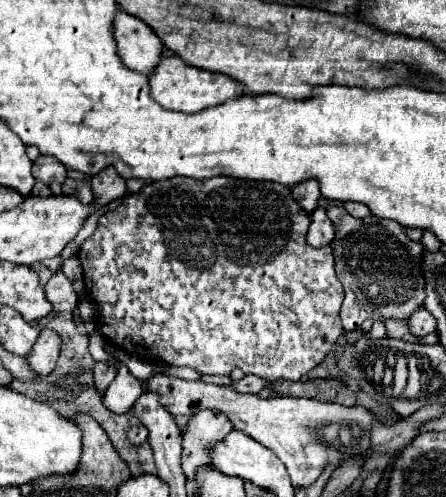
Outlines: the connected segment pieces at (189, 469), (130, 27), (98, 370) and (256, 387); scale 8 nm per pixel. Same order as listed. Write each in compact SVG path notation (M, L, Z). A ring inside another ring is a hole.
M201 410L191 416L191 420L181 428L181 464L187 480L193 480L199 468L213 468L211 448L231 430L233 426L225 416L221 416L221 412Z
M123 10L117 12L113 32L123 64L129 70L149 76L155 70L155 66L161 62L165 48L157 38L157 34L145 22L125 14Z
M97 362L95 364L95 370L93 370L93 376L95 376L95 388L99 394L103 394L107 390L107 386L111 384L111 380L115 378L117 370L105 362Z
M245 376L243 380L237 380L233 384L233 388L237 392L253 392L253 394L259 394L263 388L271 388L271 386L273 386L273 382L267 382L259 376Z

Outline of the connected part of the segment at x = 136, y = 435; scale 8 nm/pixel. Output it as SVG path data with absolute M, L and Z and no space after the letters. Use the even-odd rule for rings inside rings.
M133 424L131 430L127 432L127 438L129 438L129 442L133 442L133 444L141 444L141 442L147 440L147 428L145 428L143 424Z

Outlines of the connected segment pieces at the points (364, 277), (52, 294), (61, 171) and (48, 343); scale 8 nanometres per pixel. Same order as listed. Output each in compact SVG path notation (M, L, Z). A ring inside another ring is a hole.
M331 206L327 212L335 224L335 240L331 242L333 256L335 256L335 270L345 288L345 300L341 306L343 328L357 330L361 322L367 318L381 320L381 322L387 322L391 318L407 320L413 312L417 312L417 308L421 308L425 300L425 278L421 270L423 244L409 240L403 226L397 224L395 220L381 220L377 216L353 218L339 206Z
M59 270L45 286L45 296L53 304L55 312L71 312L77 306L77 294L71 280Z
M39 156L33 162L33 176L45 184L51 182L63 184L67 180L67 170L59 160L53 160L51 156Z
M43 330L39 334L29 356L25 358L29 368L37 374L37 378L47 378L53 372L55 362L59 358L59 344L61 344L61 336L55 334L53 330Z

